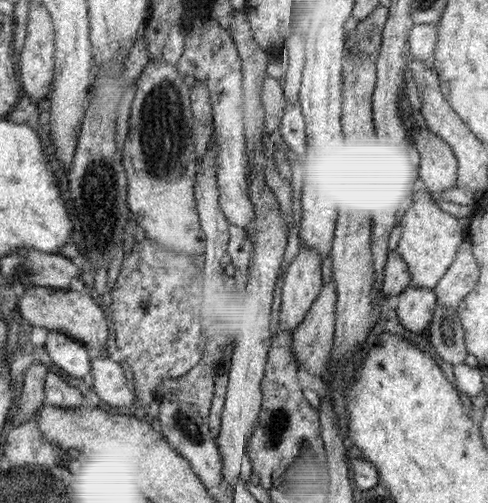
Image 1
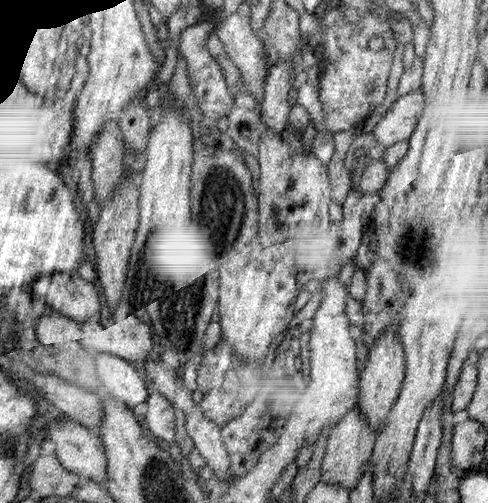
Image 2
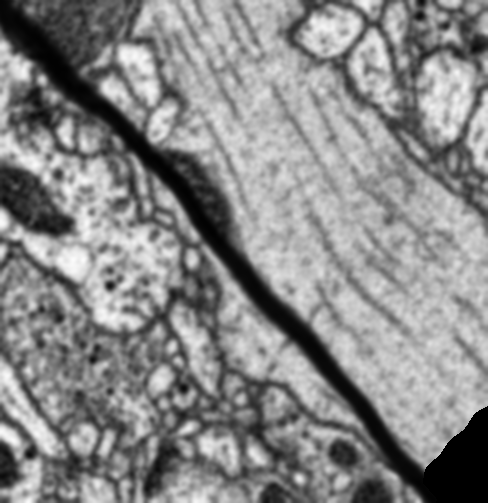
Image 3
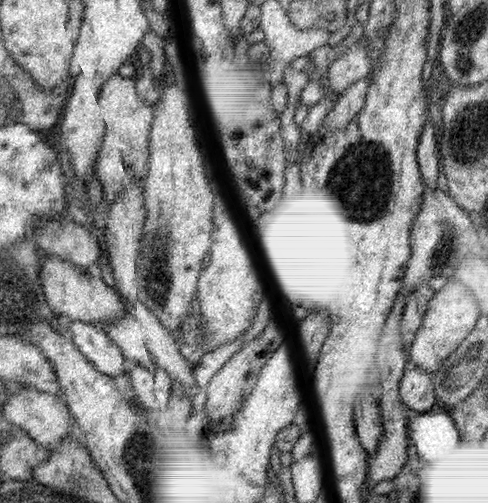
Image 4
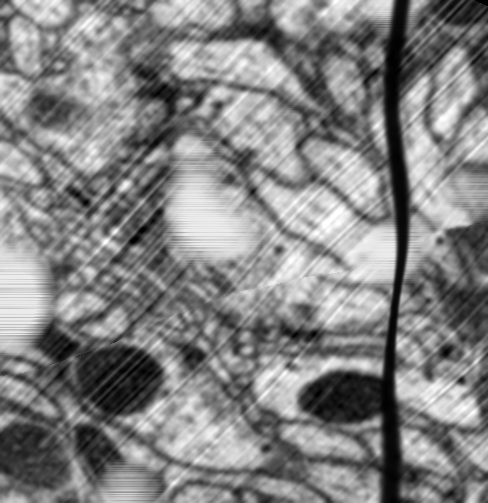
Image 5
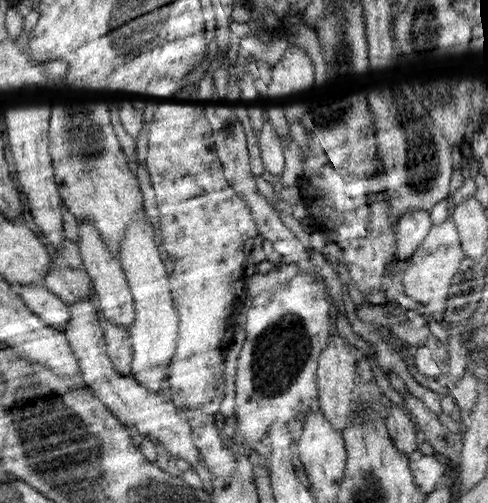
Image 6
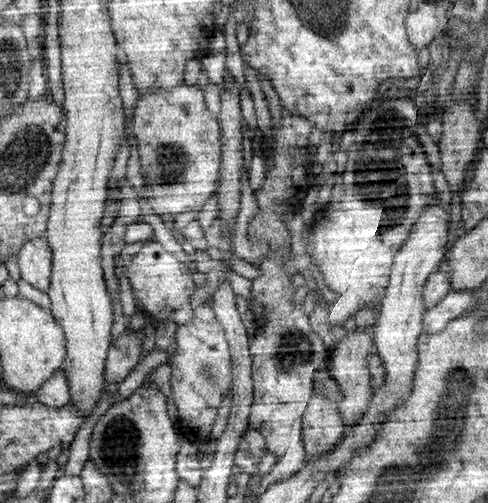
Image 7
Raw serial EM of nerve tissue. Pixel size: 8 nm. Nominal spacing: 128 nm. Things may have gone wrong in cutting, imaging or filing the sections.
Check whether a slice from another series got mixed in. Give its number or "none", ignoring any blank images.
3

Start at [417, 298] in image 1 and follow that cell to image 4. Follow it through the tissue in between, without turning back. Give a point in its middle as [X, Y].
[417, 391]

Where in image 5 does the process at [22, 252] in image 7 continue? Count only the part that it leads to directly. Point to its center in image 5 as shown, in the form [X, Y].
[192, 496]

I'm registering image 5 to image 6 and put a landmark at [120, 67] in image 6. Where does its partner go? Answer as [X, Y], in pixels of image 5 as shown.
[136, 116]

